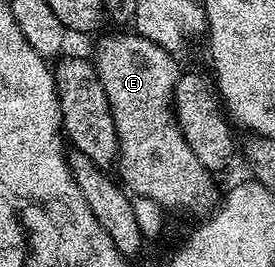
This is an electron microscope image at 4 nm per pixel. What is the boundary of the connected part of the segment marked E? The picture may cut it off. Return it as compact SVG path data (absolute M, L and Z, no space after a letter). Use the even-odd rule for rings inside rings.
M129 32L101 39L93 61L117 130L118 181L132 195L155 200L167 212L210 211L216 205L212 171L197 160L175 119L175 85L181 73L176 55L143 35Z

